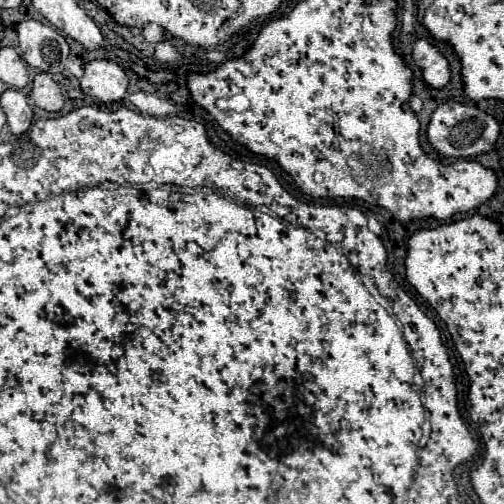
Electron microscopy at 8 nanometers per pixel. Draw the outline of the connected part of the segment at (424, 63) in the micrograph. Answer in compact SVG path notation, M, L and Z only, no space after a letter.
M429 40L413 44L413 62L421 68L421 78L433 88L445 88L449 82L449 62Z

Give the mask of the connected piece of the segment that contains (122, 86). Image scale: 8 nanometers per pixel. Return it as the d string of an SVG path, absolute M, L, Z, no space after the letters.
M91 60L85 66L85 74L81 78L81 90L103 104L123 100L127 84L129 80L125 72L115 62L109 60Z

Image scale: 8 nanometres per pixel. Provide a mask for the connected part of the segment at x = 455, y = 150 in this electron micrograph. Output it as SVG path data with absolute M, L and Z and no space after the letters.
M451 100L437 106L431 114L431 122L427 126L427 140L441 158L471 158L483 152L491 152L495 148L499 130L499 122L493 116L485 114L479 108Z

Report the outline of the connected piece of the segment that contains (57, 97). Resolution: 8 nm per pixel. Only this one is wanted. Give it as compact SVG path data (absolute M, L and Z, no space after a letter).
M39 72L33 80L31 98L35 106L47 110L47 112L59 112L63 108L63 94L59 84L45 72Z

